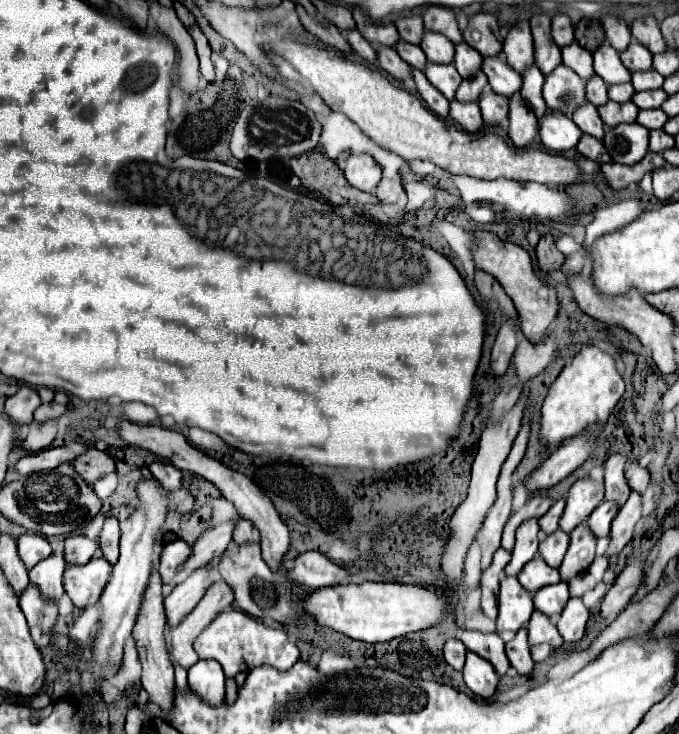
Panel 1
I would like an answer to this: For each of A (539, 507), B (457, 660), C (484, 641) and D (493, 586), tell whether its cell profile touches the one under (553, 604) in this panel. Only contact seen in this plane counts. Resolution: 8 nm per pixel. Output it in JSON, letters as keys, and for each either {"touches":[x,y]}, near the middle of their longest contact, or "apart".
{"A":"apart","B":"apart","C":"apart","D":"apart"}

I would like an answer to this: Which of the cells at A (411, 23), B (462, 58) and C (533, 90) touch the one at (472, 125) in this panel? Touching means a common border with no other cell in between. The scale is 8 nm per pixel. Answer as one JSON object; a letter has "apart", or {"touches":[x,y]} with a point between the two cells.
{"A":"apart","B":"apart","C":"apart"}

